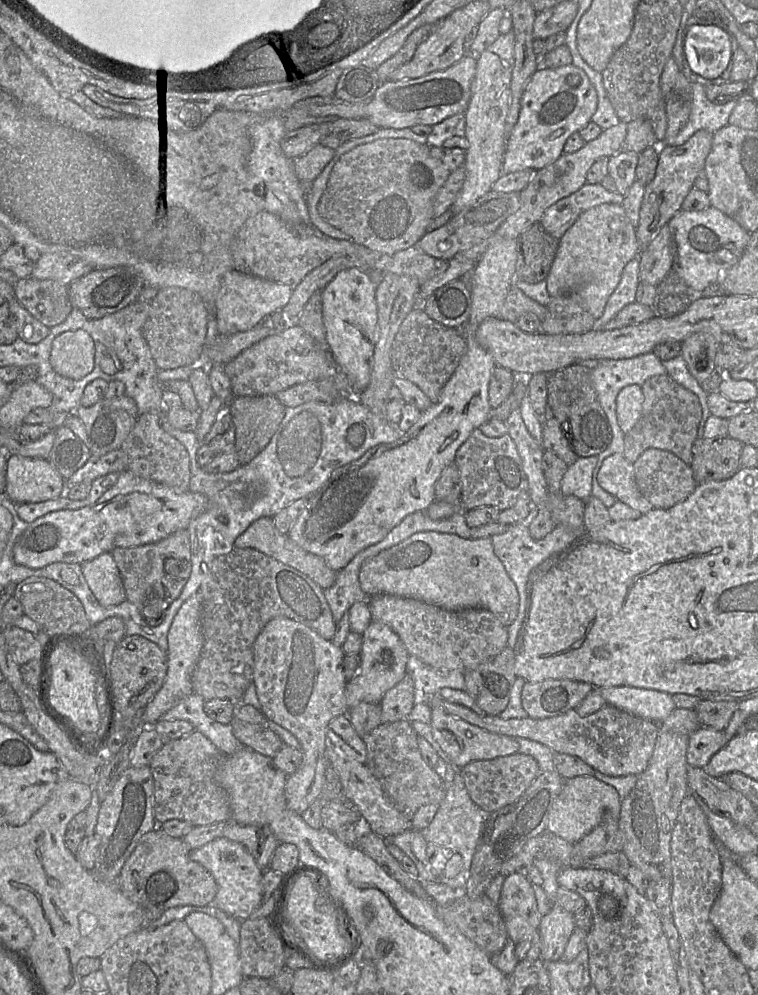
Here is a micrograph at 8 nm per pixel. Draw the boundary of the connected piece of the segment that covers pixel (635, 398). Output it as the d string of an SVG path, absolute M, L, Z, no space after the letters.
M632 384L624 387L616 398L616 413L619 426L627 434L637 423L642 413L644 395L642 387Z

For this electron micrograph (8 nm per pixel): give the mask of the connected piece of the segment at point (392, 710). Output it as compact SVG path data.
M406 673L400 682L384 694L380 702L381 723L406 720L417 699L413 680Z

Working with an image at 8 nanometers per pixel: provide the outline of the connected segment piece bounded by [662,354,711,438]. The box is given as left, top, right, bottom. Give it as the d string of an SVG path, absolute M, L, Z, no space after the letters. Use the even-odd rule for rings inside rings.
M680 354L675 358L662 361L666 368L667 374L679 385L694 393L700 402L702 417L698 427L698 437L704 437L704 425L711 415L707 405L707 390L691 375L684 357Z

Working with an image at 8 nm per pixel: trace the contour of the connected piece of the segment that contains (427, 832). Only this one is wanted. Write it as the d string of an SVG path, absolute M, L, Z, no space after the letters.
M446 754L443 761L448 760L453 765L455 777L451 784L446 786L444 800L440 803L434 819L428 827L420 831L426 841L426 858L419 860L412 851L412 831L398 834L387 841L387 848L390 854L401 861L404 856L409 857L415 864L420 882L431 882L445 884L453 888L466 886L470 876L470 868L473 856L476 852L484 825L489 818L489 812L477 806L470 798L465 787L461 768L453 763Z

